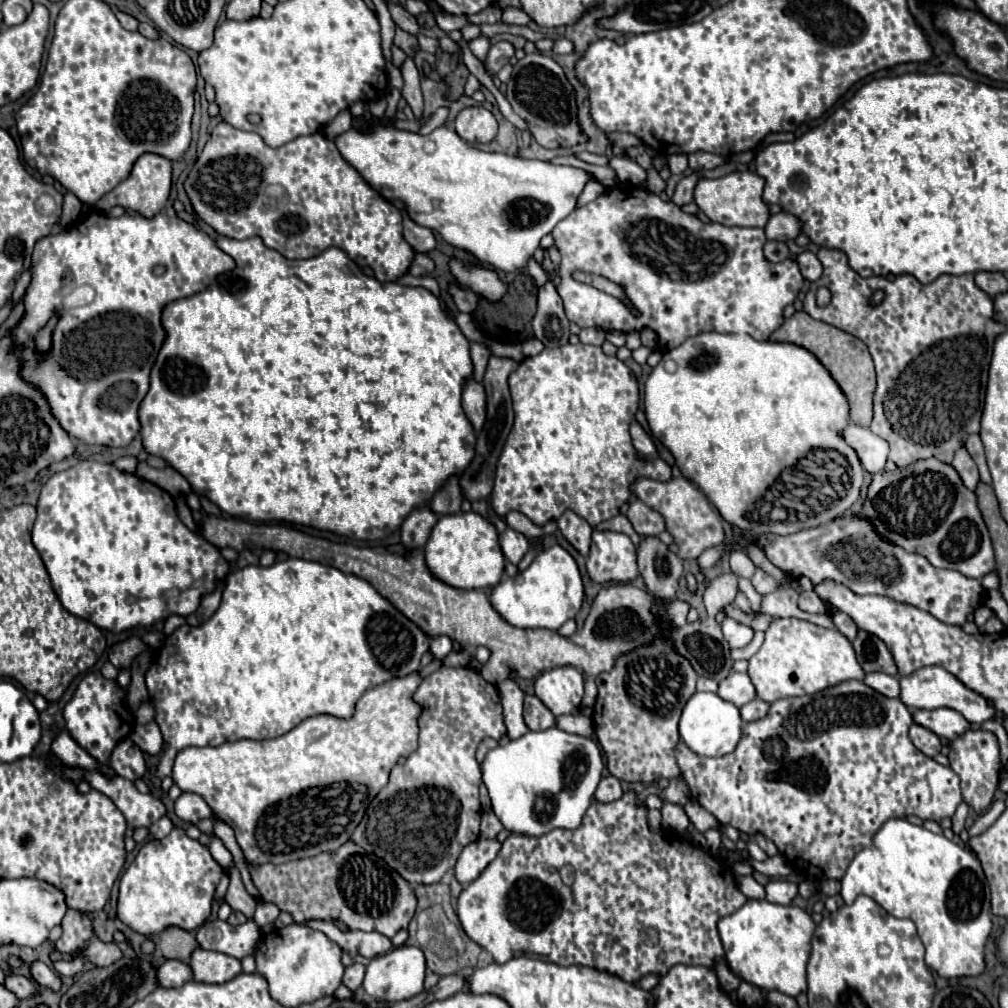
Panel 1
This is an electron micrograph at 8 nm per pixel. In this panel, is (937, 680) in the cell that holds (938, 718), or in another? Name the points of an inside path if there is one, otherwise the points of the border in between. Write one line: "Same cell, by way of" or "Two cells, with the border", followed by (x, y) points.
Two cells, with the border (911, 711), (917, 709), (933, 710), (946, 707), (961, 713), (972, 726)

